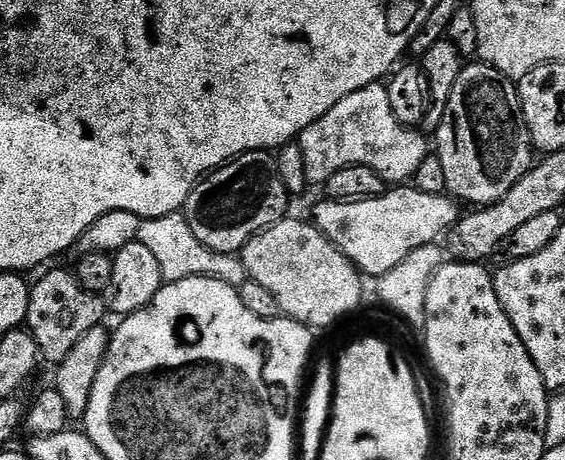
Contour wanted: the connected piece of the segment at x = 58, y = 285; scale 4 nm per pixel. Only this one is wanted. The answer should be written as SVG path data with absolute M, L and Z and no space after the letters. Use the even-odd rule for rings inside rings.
M44 270L36 283L30 284L31 296L27 310L26 330L30 331L33 341L39 346L39 354L51 365L58 365L69 357L73 345L89 333L89 329L100 326L104 322L105 304L102 294L87 291L77 281L70 270Z

